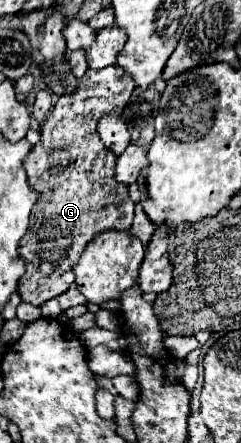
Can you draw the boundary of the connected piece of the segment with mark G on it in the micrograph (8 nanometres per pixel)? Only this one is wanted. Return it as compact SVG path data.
M118 64L108 66L104 70L88 68L86 74L78 80L76 94L60 96L54 104L48 118L40 124L40 142L32 146L30 154L24 158L24 168L28 176L28 184L34 192L40 194L36 206L30 214L30 226L24 238L20 240L18 252L26 262L26 274L18 282L18 294L22 302L42 306L50 298L60 296L70 288L74 282L72 268L78 264L80 254L84 252L86 244L100 232L106 230L128 230L134 218L134 204L128 196L128 186L114 180L114 166L116 154L110 152L96 132L96 122L108 114L122 114L124 106L128 104L132 90L136 88L132 76L124 72Z

